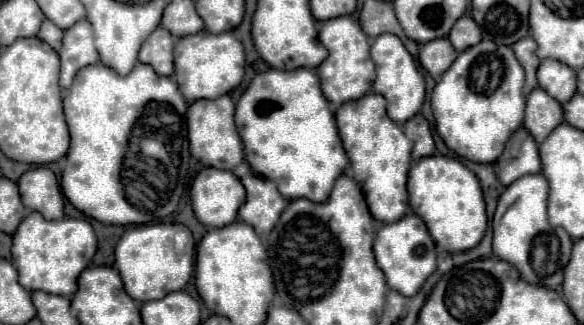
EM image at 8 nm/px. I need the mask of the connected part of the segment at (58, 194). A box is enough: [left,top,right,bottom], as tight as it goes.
[17,168,65,220]

